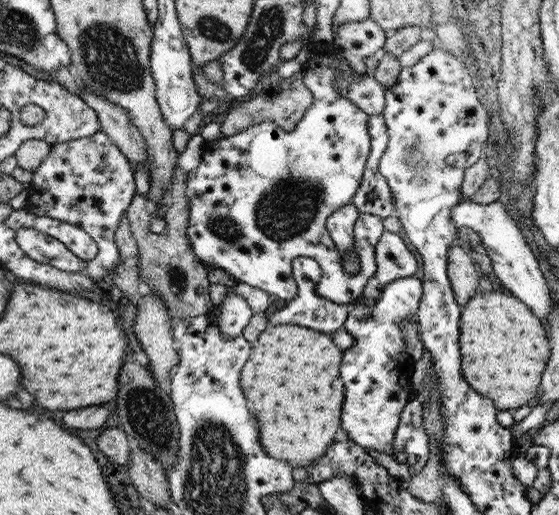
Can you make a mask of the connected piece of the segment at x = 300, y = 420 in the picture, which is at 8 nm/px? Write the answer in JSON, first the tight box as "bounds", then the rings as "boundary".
{"bounds":[243,324,345,469],"boundary":[[[281,324],[268,325],[255,342],[255,354],[251,354],[251,362],[247,361],[247,370],[243,371],[243,390],[247,390],[247,399],[251,400],[251,410],[259,418],[261,443],[267,454],[290,463],[292,468],[305,467],[311,469],[319,456],[335,438],[335,432],[342,424],[341,408],[343,400],[343,383],[339,378],[342,358],[345,352],[339,347],[331,335],[319,333],[303,326]]]}

